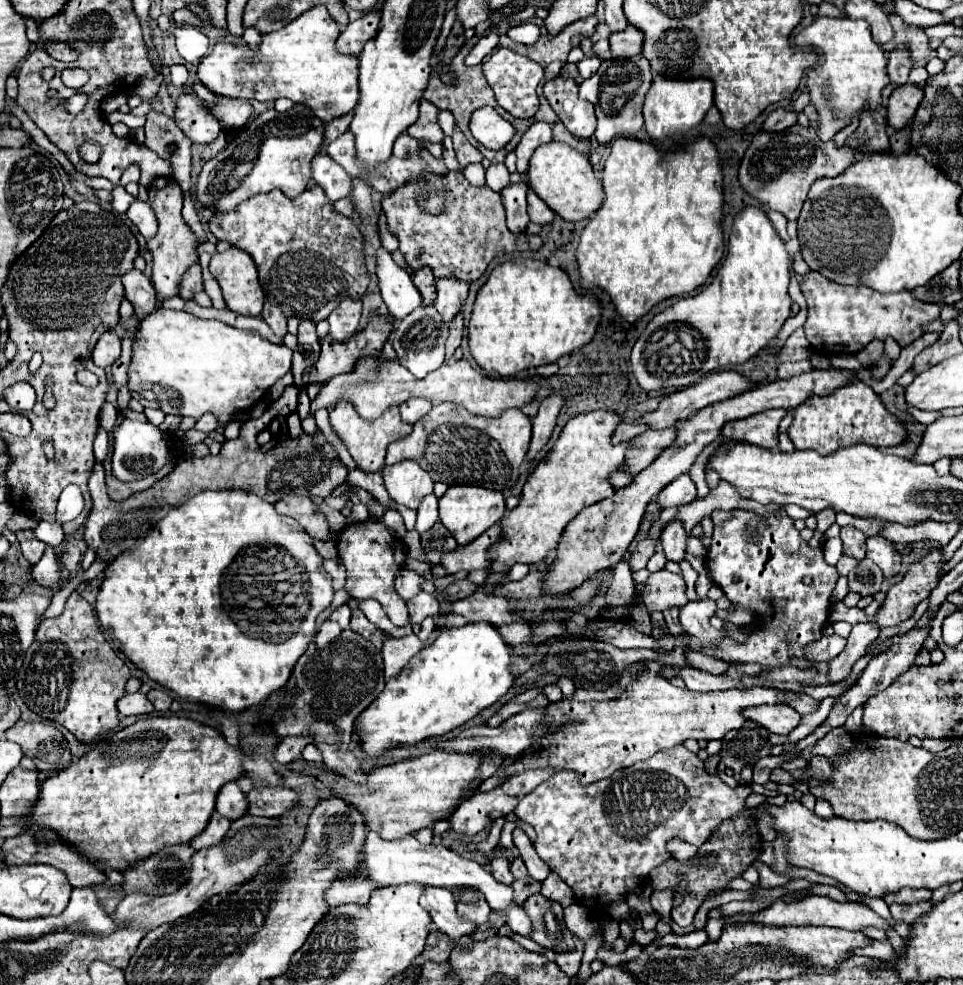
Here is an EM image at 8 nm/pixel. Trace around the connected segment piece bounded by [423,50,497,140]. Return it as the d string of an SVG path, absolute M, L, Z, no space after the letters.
M461 50L455 58L453 58L453 84L443 84L439 74L437 74L437 68L433 70L431 74L431 80L429 80L429 86L423 94L425 100L429 100L431 104L435 104L439 110L449 110L453 116L455 116L455 122L457 126L461 128L461 132L467 136L467 140L471 140L471 132L469 132L469 118L473 114L473 110L479 110L483 106L495 106L495 96L493 96L493 90L491 86L487 84L485 76L483 76L483 70L481 66L475 66L475 68L469 68L463 64L467 56L467 50Z

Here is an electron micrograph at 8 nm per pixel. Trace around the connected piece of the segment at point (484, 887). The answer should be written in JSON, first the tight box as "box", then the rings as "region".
{"box":[359,832,531,938],"region":[[[369,832],[367,840],[365,840],[365,852],[363,852],[359,872],[365,874],[371,882],[375,882],[381,888],[395,886],[395,884],[409,884],[409,882],[417,882],[423,886],[443,886],[449,890],[457,888],[457,886],[473,886],[485,894],[491,910],[507,912],[507,924],[511,926],[511,930],[515,934],[529,938],[531,928],[529,928],[529,918],[525,916],[525,910],[521,906],[511,904],[513,888],[505,886],[505,884],[497,884],[497,880],[493,880],[491,872],[487,872],[483,866],[479,866],[473,860],[461,858],[457,852],[453,852],[445,846],[435,846],[435,844],[425,846],[425,844],[419,844],[413,836],[405,836],[399,840],[383,840],[375,832]]]}

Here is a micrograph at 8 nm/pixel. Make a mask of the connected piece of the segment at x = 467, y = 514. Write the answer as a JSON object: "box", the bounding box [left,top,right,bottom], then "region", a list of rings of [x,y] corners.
{"box":[439,486,505,546],"region":[[[449,486],[439,498],[439,520],[463,546],[481,536],[487,528],[497,524],[505,514],[505,498],[497,490],[485,490],[481,486]]]}

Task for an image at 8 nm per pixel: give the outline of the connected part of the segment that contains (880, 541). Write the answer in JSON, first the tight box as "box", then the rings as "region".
{"box":[867,536,901,578],"region":[[[883,536],[867,538],[867,558],[871,558],[883,572],[885,578],[897,576],[901,568],[901,556],[895,550],[895,544]]]}

